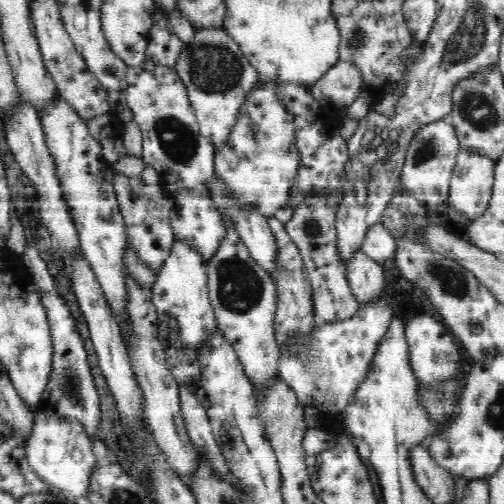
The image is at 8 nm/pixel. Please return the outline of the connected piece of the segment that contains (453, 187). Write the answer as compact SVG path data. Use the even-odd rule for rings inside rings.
M461 147L445 199L473 221L484 214L493 193L496 161L476 149Z

